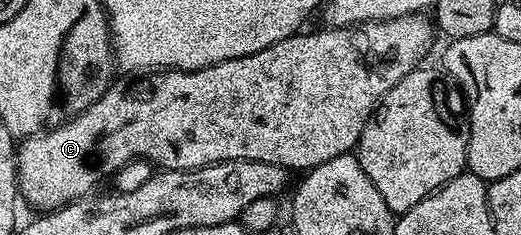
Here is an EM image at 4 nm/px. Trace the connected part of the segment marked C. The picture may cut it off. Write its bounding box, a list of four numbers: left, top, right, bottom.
[16,17,435,211]

